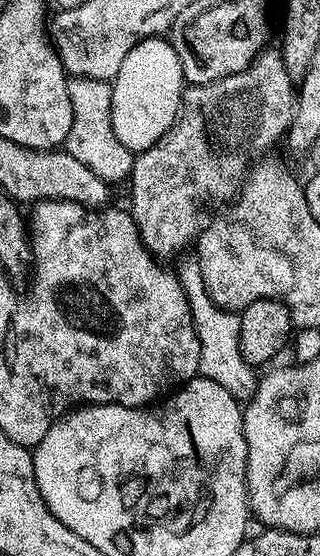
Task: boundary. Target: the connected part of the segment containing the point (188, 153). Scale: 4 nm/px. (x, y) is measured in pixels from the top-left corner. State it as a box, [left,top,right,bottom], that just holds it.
[130,48,297,259]

